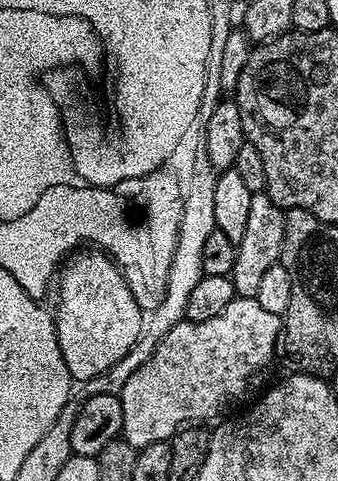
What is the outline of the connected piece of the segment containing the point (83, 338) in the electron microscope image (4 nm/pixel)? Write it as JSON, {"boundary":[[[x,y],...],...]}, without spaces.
{"boundary":[[[99,248],[77,249],[61,265],[58,271],[58,286],[59,282],[60,307],[54,310],[58,348],[62,352],[62,360],[66,360],[66,368],[70,372],[73,383],[89,382],[95,377],[102,376],[114,364],[118,364],[118,360],[122,360],[122,356],[126,356],[126,352],[134,348],[146,318],[138,300],[134,300],[134,292],[130,290],[130,284],[126,282],[124,274],[116,266],[116,260]]]}

